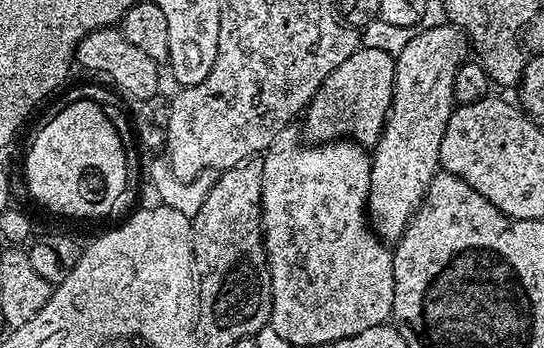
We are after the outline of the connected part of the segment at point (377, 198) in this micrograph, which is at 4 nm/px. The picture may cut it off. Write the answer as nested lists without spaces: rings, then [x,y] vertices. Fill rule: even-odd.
[[[448,22],[434,28],[422,27],[417,36],[395,56],[397,69],[393,83],[393,104],[385,118],[385,129],[371,154],[371,186],[367,201],[367,216],[371,227],[386,242],[400,241],[401,235],[421,208],[433,177],[438,175],[441,159],[439,146],[455,107],[453,87],[457,68],[464,64],[471,52],[471,44],[456,24]]]

